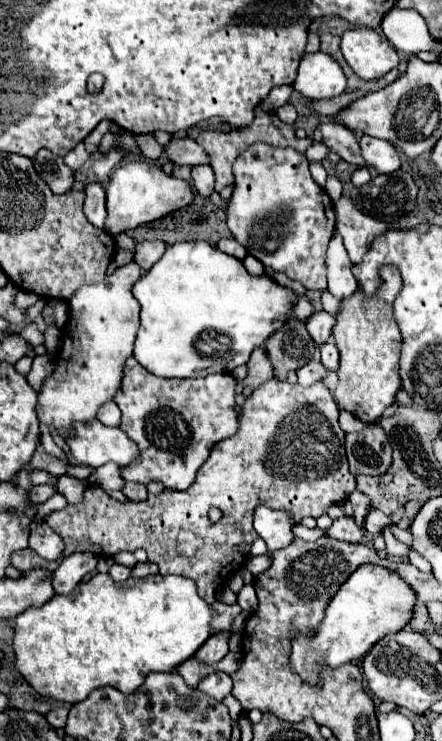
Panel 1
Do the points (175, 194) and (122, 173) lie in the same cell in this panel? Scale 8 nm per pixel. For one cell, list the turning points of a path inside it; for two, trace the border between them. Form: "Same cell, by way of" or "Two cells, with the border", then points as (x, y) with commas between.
Same cell, by way of (149, 184)

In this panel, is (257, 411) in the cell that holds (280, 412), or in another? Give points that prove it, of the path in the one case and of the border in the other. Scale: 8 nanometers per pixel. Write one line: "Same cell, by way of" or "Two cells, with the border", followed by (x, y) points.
Same cell, by way of (277, 415)

